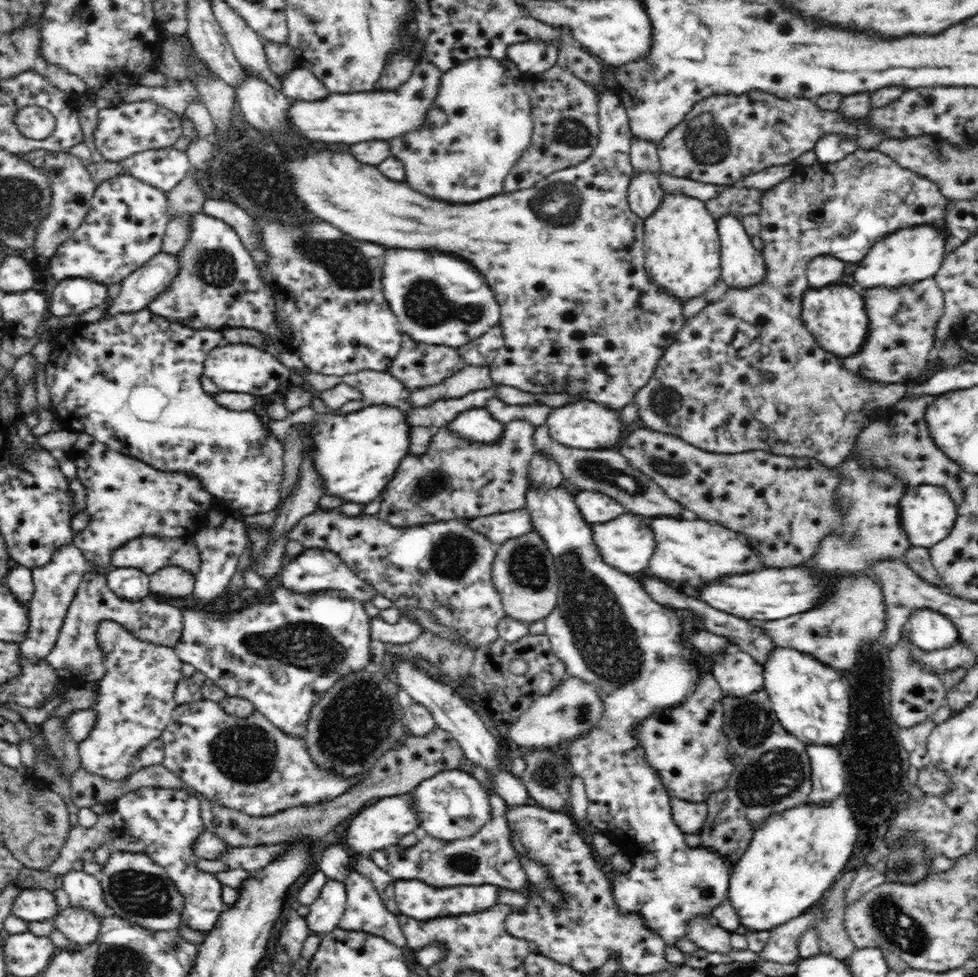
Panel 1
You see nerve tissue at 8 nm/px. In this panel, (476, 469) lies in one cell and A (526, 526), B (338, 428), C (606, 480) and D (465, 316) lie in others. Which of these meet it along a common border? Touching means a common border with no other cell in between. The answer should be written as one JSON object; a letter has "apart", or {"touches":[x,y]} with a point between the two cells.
{"A":{"touches":[496,513]},"B":{"touches":[394,473]},"C":{"touches":[533,439]},"D":"apart"}

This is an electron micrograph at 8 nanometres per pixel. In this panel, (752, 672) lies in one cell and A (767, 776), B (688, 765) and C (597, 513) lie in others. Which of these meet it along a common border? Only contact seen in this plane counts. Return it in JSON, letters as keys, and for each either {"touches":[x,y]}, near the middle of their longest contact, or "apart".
{"A":{"touches":[744,695]},"B":{"touches":[717,683]},"C":"apart"}

